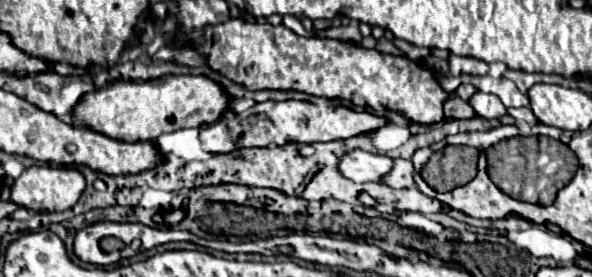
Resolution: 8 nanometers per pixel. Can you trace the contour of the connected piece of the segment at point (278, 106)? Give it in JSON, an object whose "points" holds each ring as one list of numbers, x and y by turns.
{"points":[[265,101,259,103,255,107,255,113,259,115,253,117,251,111,247,113,239,113,231,119,225,121,225,135,221,135,221,119,209,127,201,127,199,129,199,139,201,145,207,153,215,153,215,155,227,155,231,151,235,151,237,147,269,147,269,145,285,145,285,143,321,143,321,141,335,141,335,139,349,139,355,135,363,135,369,131,375,131,379,127,389,125,391,121,387,117,379,117,367,111,353,111,349,107,327,107,327,105,313,105,307,101]]}

